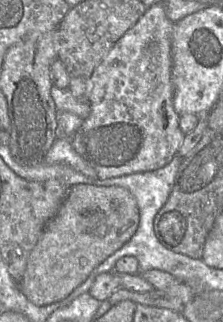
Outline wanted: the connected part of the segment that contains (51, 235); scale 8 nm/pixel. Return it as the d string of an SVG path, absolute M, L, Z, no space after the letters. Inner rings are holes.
M91 184L69 187L58 212L44 227L28 257L21 291L37 306L65 299L100 263L131 239L139 221L137 201L124 187Z

